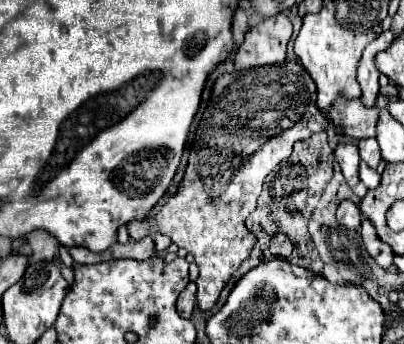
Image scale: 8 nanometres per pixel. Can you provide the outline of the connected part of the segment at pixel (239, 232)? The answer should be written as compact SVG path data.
M285 61L285 63L277 63L277 65L265 65L265 67L251 67L251 69L245 69L245 71L233 71L233 73L219 75L215 79L215 83L213 83L213 89L211 89L211 97L207 101L207 107L201 111L201 115L199 115L199 119L195 123L195 135L189 141L189 159L187 159L187 167L185 167L185 175L183 175L179 187L177 187L177 193L169 197L169 201L163 205L161 211L155 213L155 217L145 217L145 221L133 221L133 223L127 225L131 239L143 239L145 235L165 233L179 247L185 247L189 253L195 255L195 263L199 267L199 277L195 281L197 283L197 305L199 305L201 311L209 311L217 303L217 297L219 297L223 285L237 271L237 267L243 263L243 259L251 253L251 249L255 245L255 235L245 227L245 219L257 207L257 197L261 195L261 185L263 185L265 177L269 175L269 171L277 163L281 163L283 159L287 159L291 155L293 143L303 141L303 139L309 139L313 133L319 133L319 131L327 129L327 125L329 125L329 121L325 117L319 117L319 111L317 113L311 113L311 89L309 87L311 87L311 77L305 71L305 67L301 67L301 63L297 63L297 61Z

